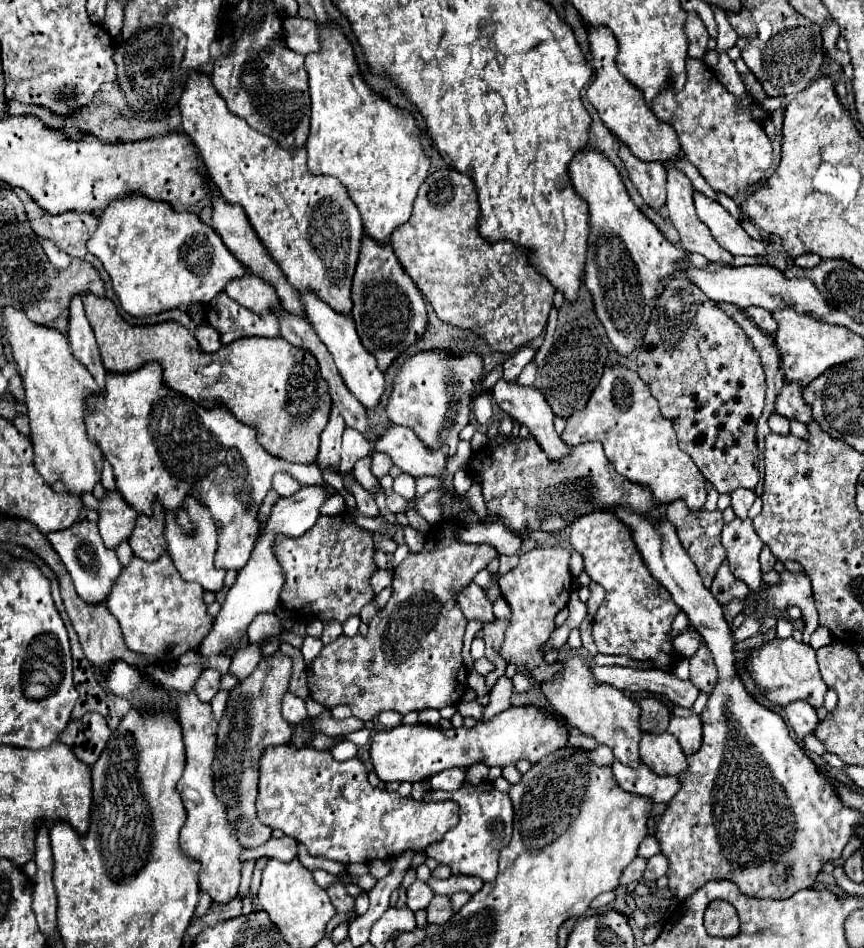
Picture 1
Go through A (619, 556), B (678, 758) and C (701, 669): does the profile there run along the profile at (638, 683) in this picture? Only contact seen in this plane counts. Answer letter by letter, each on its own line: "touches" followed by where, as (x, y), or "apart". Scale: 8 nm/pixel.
A: touches (663, 669)
B: apart
C: touches (694, 685)

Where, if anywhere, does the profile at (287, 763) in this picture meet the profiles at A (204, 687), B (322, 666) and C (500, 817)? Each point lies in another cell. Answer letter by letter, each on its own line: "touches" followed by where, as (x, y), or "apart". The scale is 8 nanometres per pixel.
A: apart
B: apart
C: touches (449, 828)

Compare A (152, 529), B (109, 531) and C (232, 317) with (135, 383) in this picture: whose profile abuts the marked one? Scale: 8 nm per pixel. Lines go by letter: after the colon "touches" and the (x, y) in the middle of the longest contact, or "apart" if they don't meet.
A: touches (151, 507)
B: touches (128, 502)
C: apart

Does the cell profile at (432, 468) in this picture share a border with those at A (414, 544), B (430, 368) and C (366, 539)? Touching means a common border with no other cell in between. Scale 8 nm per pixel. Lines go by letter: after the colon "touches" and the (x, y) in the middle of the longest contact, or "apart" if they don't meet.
A: apart
B: touches (418, 437)
C: apart

